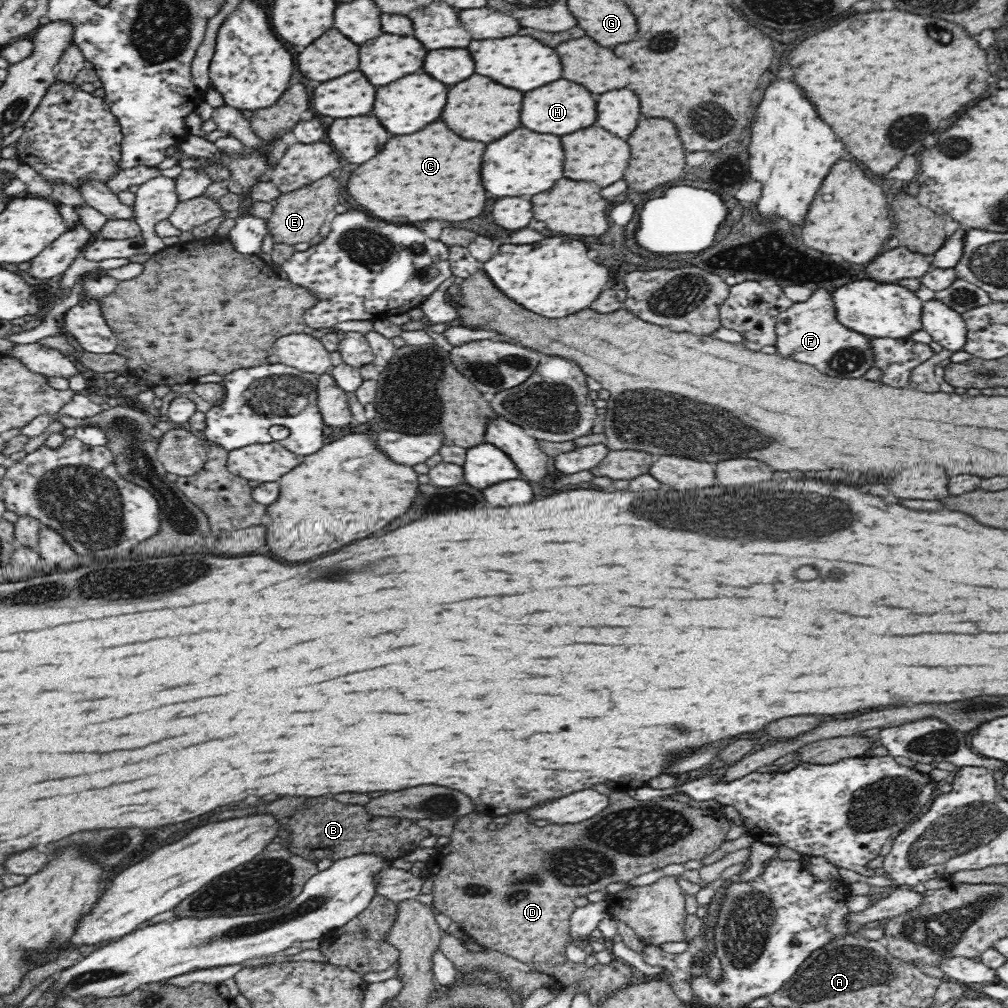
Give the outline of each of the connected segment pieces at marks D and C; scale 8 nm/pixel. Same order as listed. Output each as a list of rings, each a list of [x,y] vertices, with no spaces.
[[[612,792],[609,805],[600,814],[580,822],[568,824],[551,823],[542,827],[530,826],[530,824],[520,824],[520,826],[516,826],[516,824],[507,826],[506,824],[506,828],[503,825],[495,830],[489,830],[486,826],[491,821],[491,816],[479,811],[463,816],[454,825],[451,842],[437,849],[428,860],[430,879],[433,881],[433,891],[431,892],[433,895],[432,907],[436,913],[449,916],[453,922],[460,922],[465,934],[474,938],[476,943],[482,945],[484,951],[498,951],[526,964],[550,963],[550,965],[561,965],[565,963],[568,961],[568,943],[573,943],[570,942],[570,916],[575,909],[574,898],[590,894],[590,892],[605,891],[606,886],[612,884],[612,882],[628,882],[632,878],[640,876],[640,874],[658,870],[658,868],[668,866],[668,864],[683,864],[688,862],[688,860],[700,861],[702,858],[710,856],[710,853],[716,852],[722,846],[722,843],[725,842],[725,834],[730,830],[730,826],[733,825],[720,811],[714,813],[700,807],[692,807],[688,803],[677,802],[676,800],[658,798],[650,802],[641,802],[634,800],[634,798],[624,798],[624,796],[628,796],[628,794]]]
[[[442,120],[432,122],[430,126],[410,134],[394,136],[370,162],[356,168],[348,180],[350,196],[380,220],[394,224],[422,222],[422,220],[446,220],[446,222],[464,222],[478,216],[486,208],[486,190],[480,180],[480,162],[486,144],[458,138]]]

